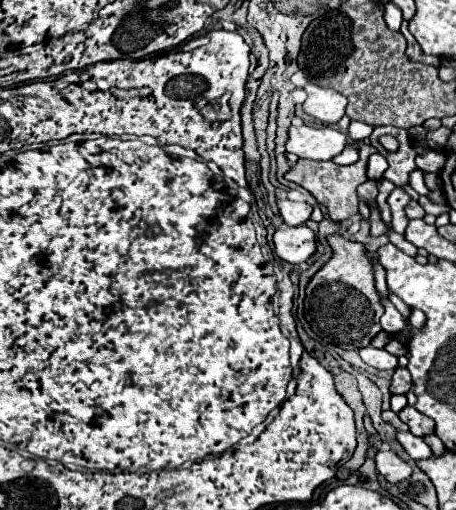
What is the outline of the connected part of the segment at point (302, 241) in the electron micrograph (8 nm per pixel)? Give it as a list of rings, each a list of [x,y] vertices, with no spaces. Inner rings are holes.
[[[282,226],[274,234],[274,250],[276,254],[290,262],[290,264],[302,264],[316,252],[316,234],[306,226]]]

